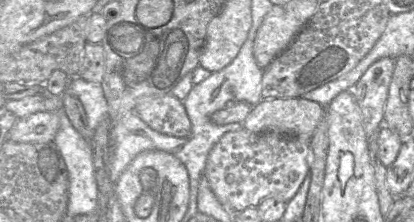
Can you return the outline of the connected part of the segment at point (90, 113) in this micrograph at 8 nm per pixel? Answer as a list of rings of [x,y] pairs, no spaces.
[[[76,76],[70,77],[68,88],[82,103],[88,126],[93,131],[103,120],[109,119],[109,107],[101,83],[93,83]]]

